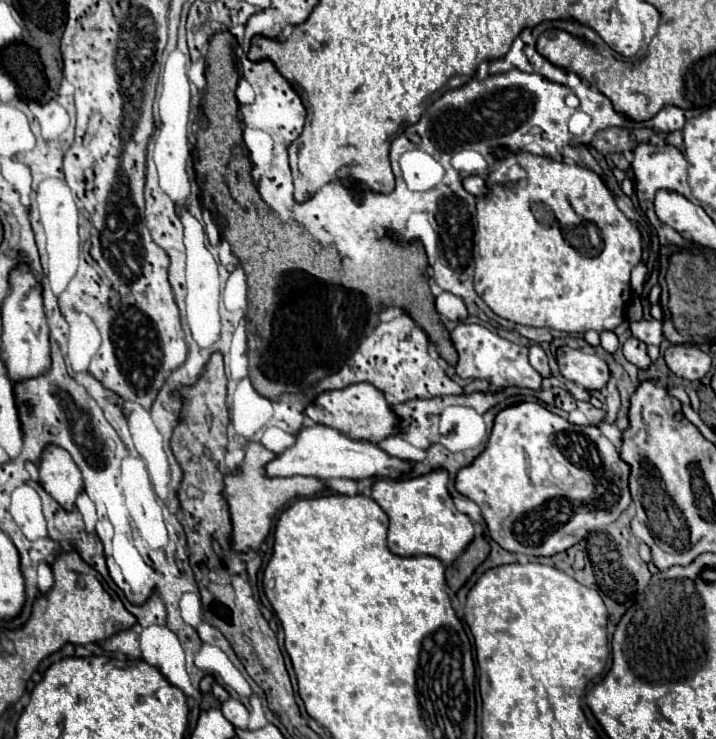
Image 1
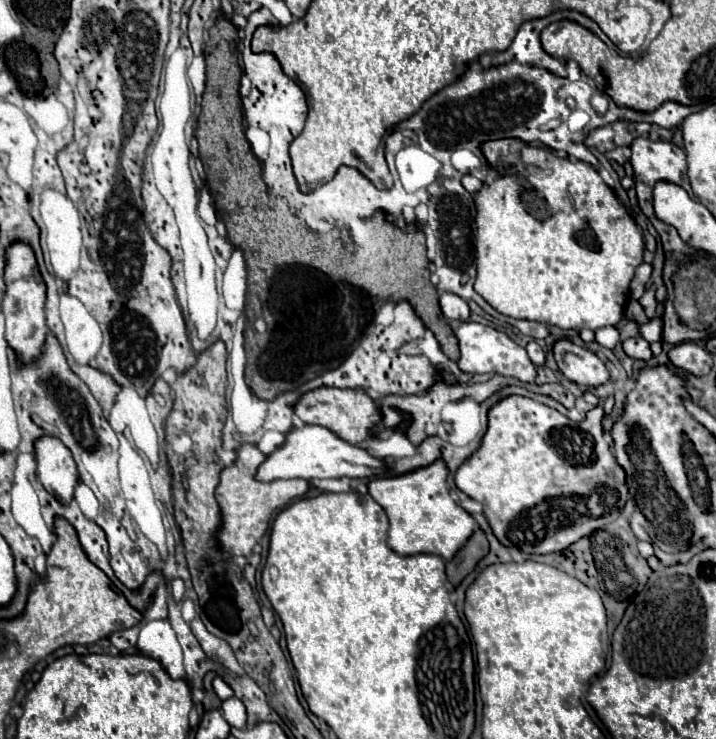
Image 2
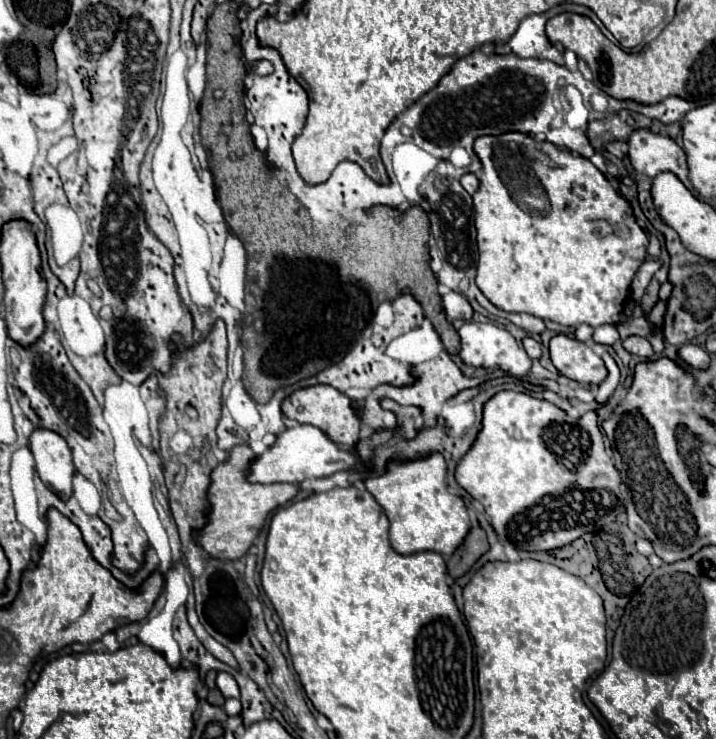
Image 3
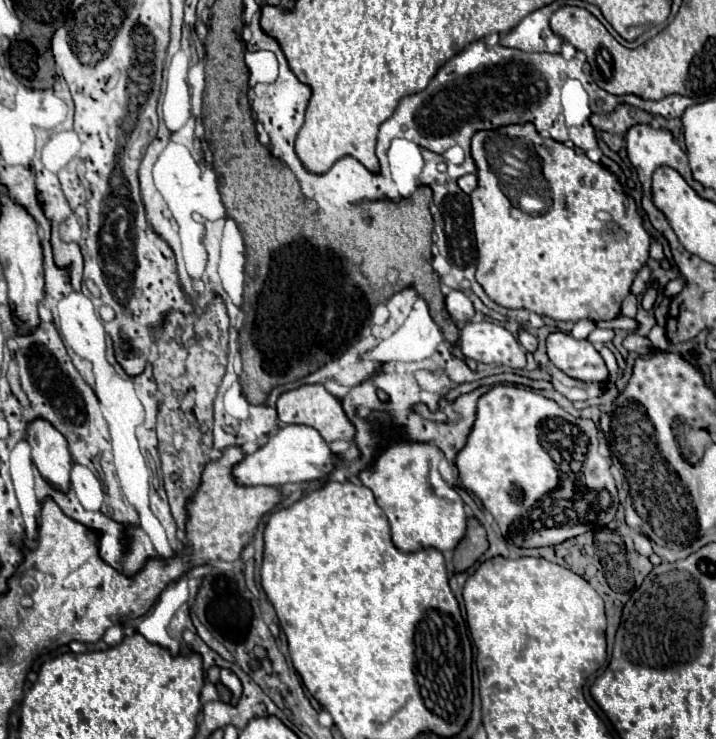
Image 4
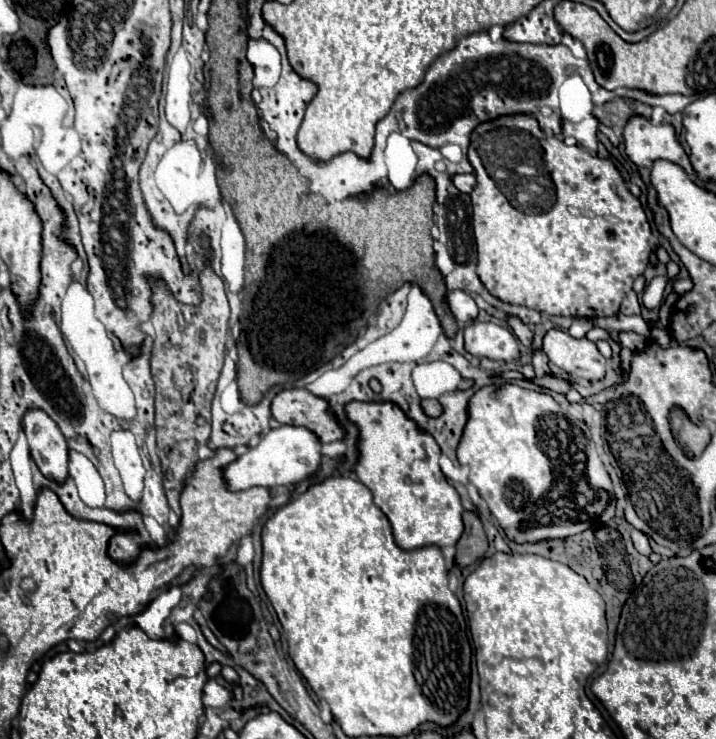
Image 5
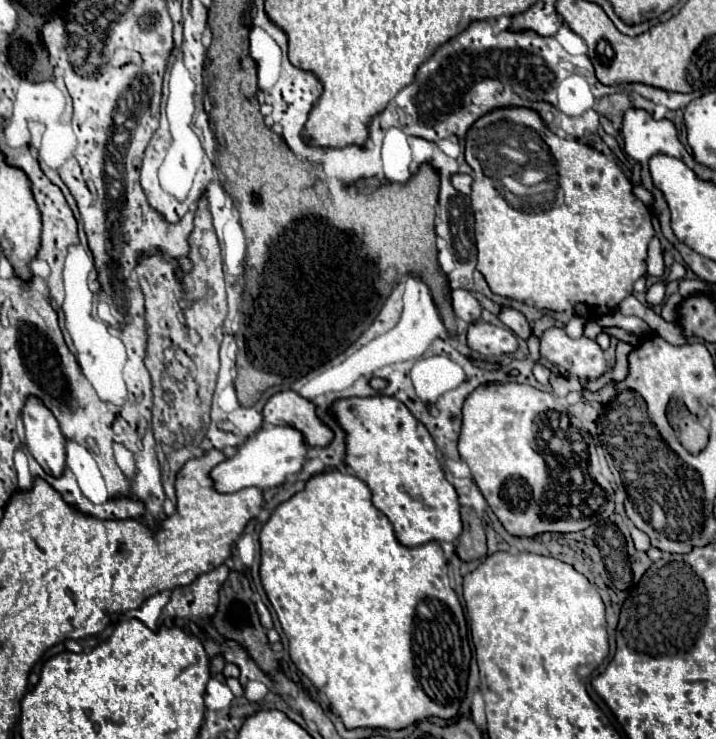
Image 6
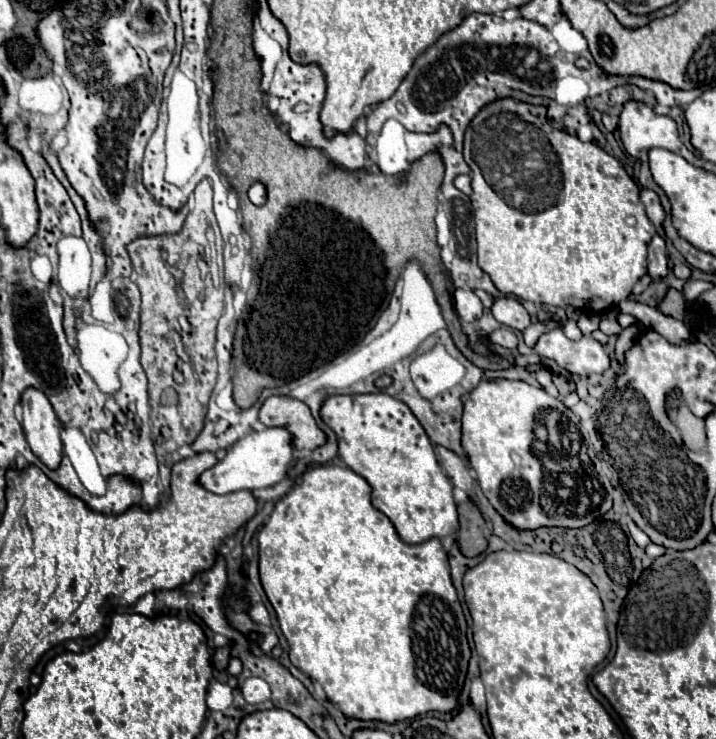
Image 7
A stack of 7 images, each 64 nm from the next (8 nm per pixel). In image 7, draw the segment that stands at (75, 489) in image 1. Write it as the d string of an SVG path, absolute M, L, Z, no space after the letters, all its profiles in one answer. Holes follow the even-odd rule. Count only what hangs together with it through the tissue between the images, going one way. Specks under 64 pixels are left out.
M28 388L22 394L24 420L22 428L26 434L26 442L32 452L46 464L50 470L56 470L62 462L62 440L60 440L60 422L56 412L50 408L50 402L36 388Z

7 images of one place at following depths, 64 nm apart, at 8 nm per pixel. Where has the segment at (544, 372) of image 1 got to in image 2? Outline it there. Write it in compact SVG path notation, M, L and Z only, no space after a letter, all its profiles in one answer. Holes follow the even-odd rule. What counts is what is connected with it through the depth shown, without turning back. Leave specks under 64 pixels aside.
M532 340L532 342L528 342L526 350L528 350L528 356L530 356L530 360L532 360L532 364L534 364L534 366L544 366L544 360L546 360L544 350L542 350L534 340Z

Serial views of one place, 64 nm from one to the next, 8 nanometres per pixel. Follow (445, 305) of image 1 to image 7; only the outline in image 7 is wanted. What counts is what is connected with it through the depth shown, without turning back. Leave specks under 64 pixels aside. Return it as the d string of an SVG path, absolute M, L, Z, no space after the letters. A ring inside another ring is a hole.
M454 290L454 306L462 320L476 322L482 316L482 302L472 290Z

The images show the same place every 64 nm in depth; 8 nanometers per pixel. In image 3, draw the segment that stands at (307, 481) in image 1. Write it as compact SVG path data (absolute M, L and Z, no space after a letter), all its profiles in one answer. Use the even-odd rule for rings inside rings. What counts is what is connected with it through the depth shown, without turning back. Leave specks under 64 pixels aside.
M248 444L234 446L230 450L230 458L218 464L212 472L212 486L208 490L208 498L212 504L210 518L204 530L194 532L194 538L200 548L206 548L208 554L222 560L236 560L246 556L248 548L256 540L258 532L264 528L264 522L272 510L290 502L298 492L300 484L276 482L276 484L252 484L246 480L246 474L252 462L258 456L250 450Z

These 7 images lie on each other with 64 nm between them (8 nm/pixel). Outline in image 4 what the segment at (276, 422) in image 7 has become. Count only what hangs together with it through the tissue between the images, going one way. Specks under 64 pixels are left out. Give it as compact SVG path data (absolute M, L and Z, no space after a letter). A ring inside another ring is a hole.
M310 384L310 386L300 386L296 390L290 390L290 392L284 392L280 398L278 398L278 418L286 424L306 424L306 426L312 426L316 428L322 438L326 442L334 442L334 440L346 440L346 442L352 442L354 434L356 434L356 428L354 424L350 422L350 418L346 416L344 408L342 408L342 400L334 394L330 394L322 384Z

